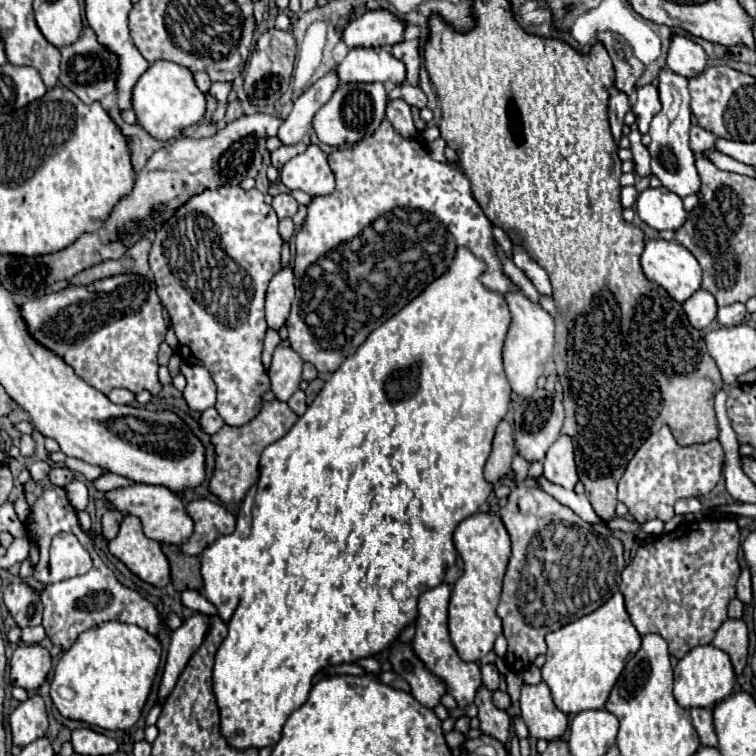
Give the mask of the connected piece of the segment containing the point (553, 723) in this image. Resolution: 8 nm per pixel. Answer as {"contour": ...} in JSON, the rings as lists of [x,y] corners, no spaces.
{"contour":[[[545,683],[523,685],[519,707],[531,737],[553,741],[567,731],[567,715],[555,707]]]}

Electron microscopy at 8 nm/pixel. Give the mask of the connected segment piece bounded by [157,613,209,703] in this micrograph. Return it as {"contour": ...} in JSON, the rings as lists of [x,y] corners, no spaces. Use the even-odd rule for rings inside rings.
{"contour":[[[195,613],[179,629],[173,631],[169,653],[167,653],[167,663],[165,663],[165,671],[163,671],[163,679],[161,679],[159,693],[157,693],[157,697],[159,697],[157,703],[163,703],[169,697],[169,693],[173,691],[173,687],[175,687],[179,675],[183,673],[187,661],[191,659],[191,655],[203,643],[207,629],[209,629],[207,617],[201,615],[201,613]]]}

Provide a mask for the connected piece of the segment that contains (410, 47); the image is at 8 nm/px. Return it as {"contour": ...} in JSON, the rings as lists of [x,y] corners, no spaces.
{"contour":[[[419,39],[413,41],[401,41],[391,47],[391,53],[401,59],[407,65],[407,79],[405,83],[417,85],[419,81],[419,67],[421,67],[421,55],[419,55]]]}

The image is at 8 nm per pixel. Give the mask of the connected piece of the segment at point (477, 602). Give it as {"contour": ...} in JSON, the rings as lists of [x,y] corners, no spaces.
{"contour":[[[481,511],[463,519],[455,529],[453,541],[463,559],[465,571],[451,591],[449,633],[463,661],[481,661],[493,649],[497,635],[501,635],[501,619],[495,609],[501,595],[505,567],[511,557],[511,541],[501,517],[491,511]]]}

